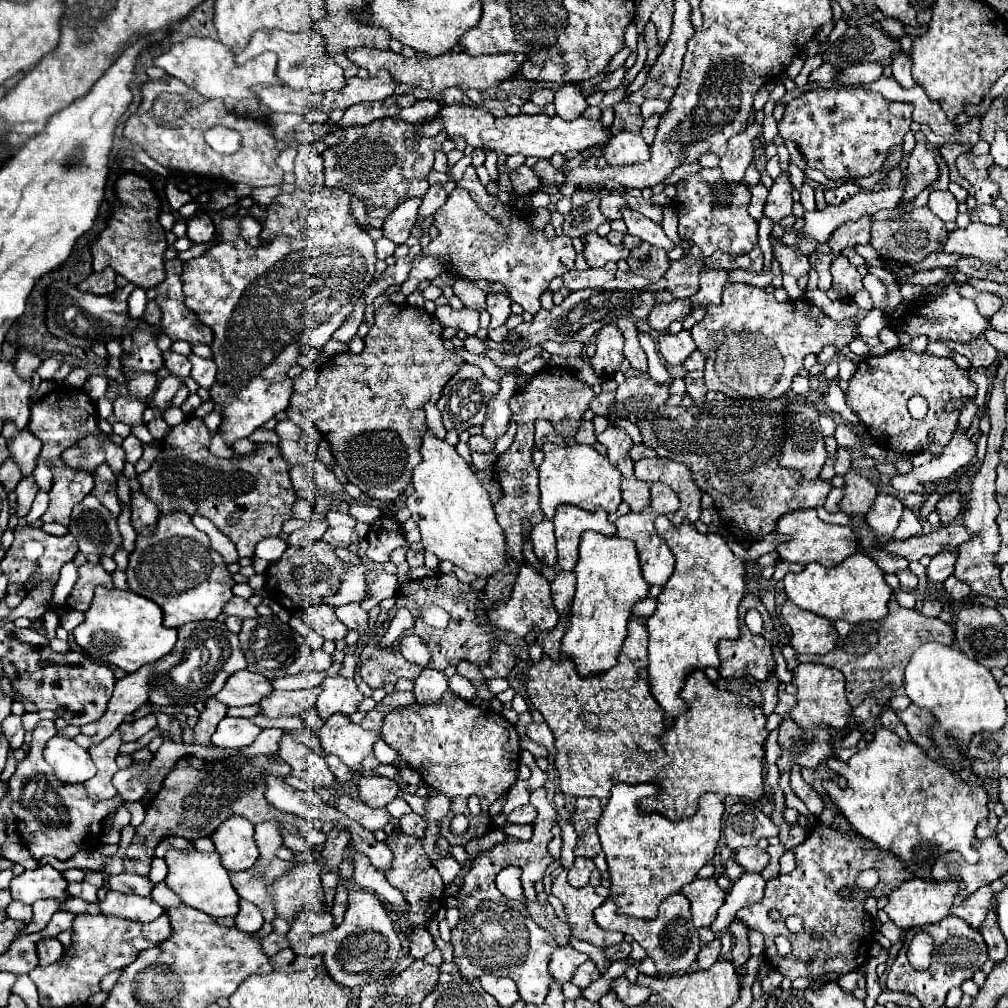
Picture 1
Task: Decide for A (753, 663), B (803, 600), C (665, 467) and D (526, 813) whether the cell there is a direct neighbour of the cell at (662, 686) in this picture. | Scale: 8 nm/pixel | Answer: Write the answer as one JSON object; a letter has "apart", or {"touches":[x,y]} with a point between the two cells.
{"A":{"touches":[717,648]},"B":"apart","C":{"touches":[680,523]},"D":"apart"}

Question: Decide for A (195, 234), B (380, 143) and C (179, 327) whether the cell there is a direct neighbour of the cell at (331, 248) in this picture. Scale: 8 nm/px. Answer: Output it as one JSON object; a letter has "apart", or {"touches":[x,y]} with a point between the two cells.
{"A":{"touches":[213,221]},"B":{"touches":[339,188]},"C":{"touches":[190,309]}}

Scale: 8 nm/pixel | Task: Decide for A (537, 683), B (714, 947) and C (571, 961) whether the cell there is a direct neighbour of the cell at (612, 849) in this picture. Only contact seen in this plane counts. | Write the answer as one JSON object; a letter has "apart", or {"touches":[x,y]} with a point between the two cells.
{"A":{"touches":[656,794]},"B":"apart","C":"apart"}

